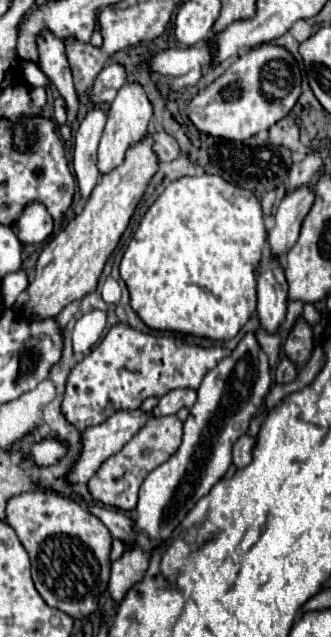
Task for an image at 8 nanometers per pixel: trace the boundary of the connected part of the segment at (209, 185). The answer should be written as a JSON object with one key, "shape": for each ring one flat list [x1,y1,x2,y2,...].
{"shape":[[218,175,172,181,140,221,120,263,120,277,130,293,130,307,154,331,230,341,256,311,256,265,266,247,266,229,258,199]]}

